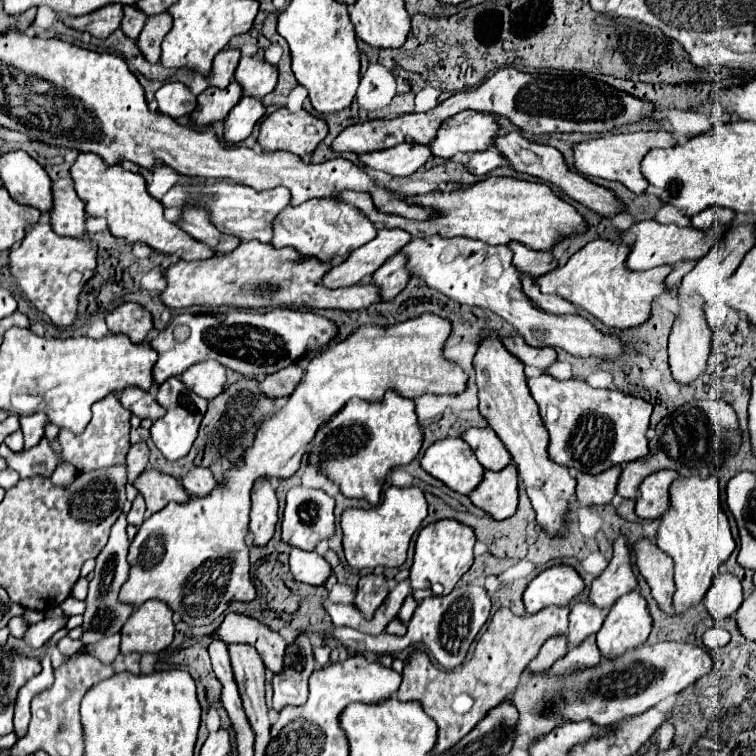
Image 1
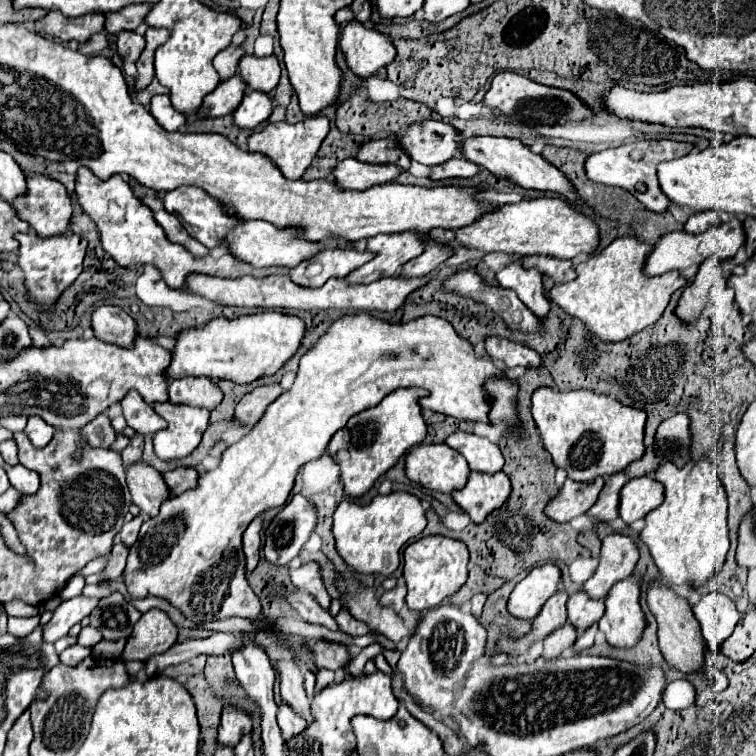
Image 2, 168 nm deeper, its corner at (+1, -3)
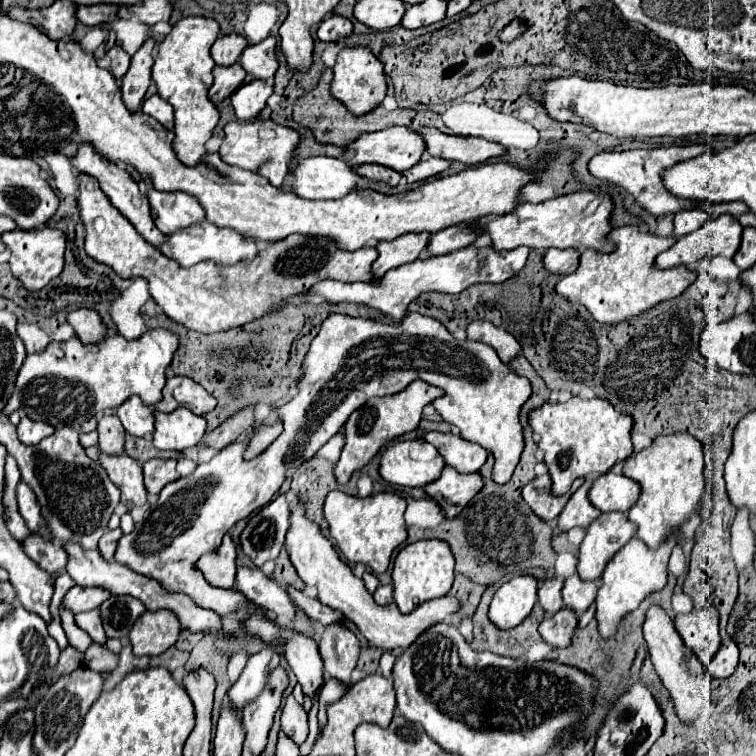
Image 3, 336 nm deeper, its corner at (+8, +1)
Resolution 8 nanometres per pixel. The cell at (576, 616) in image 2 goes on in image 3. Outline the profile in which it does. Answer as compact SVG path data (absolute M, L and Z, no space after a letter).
M574 574L564 582L562 598L564 598L566 608L574 610L580 616L594 604L596 592L598 592L598 588L594 582L580 582L578 576Z

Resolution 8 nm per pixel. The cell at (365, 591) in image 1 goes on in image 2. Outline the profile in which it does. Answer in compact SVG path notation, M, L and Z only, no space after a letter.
M341 610L335 620L337 620L337 624L339 624L339 630L345 632L345 634L349 634L349 636L363 636L363 634L369 632L367 624L361 624L359 620L355 620L355 618L353 618L349 612L345 612L345 610Z

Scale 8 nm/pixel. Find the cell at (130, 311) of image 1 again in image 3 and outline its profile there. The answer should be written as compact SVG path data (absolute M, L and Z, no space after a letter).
M78 308L68 314L68 324L76 330L76 336L84 344L96 344L106 338L106 324L94 308Z

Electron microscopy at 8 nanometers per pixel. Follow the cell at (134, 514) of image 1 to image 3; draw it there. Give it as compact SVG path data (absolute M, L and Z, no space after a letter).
M116 528L116 530L108 530L102 538L100 538L100 554L106 558L106 560L112 560L114 558L114 552L116 552L116 546L118 546L118 540L122 538L122 530Z

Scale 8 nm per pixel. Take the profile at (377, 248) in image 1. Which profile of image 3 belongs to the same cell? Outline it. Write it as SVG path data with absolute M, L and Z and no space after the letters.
M426 232L402 234L392 242L376 244L378 258L372 264L372 274L376 274L376 278L380 278L390 268L396 268L396 266L402 266L402 264L408 264L408 262L416 260L424 252L426 244L428 244L428 234Z

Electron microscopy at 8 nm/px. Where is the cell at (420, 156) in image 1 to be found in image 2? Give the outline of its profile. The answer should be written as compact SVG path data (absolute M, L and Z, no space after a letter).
M347 158L333 168L331 178L335 180L337 188L367 190L371 186L391 182L399 172L401 172L399 166L391 166L391 164L381 166L381 164L365 164L365 162L361 164L355 158Z

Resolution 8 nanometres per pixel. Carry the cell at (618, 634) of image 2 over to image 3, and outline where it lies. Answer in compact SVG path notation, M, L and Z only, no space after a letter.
M672 536L672 540L666 540L660 548L650 550L650 548L646 548L644 542L634 538L634 540L630 540L628 546L624 546L608 562L608 566L602 574L602 586L600 586L598 598L596 598L596 620L598 620L598 632L602 638L616 636L622 618L630 610L634 610L650 592L664 588L666 566L668 566L668 558L670 558L674 544L676 544L676 536Z

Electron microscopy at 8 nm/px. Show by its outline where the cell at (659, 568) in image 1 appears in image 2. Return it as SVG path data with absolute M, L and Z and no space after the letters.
M653 582L649 586L649 592L647 592L647 602L649 602L649 608L657 620L657 640L659 640L659 650L667 662L669 668L675 668L679 670L681 674L693 674L693 672L703 672L705 666L705 640L701 636L701 630L699 630L699 624L691 612L691 606L675 596L675 592L667 586L663 586L661 582Z

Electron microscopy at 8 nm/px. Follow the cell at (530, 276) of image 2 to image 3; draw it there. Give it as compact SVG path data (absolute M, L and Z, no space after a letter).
M520 246L516 250L494 250L494 248L462 248L456 250L452 254L444 254L444 256L432 256L432 258L418 258L410 264L398 266L388 270L382 278L376 278L372 282L352 282L352 284L344 284L344 282L336 282L336 280L320 280L318 284L314 284L306 294L302 296L322 296L326 302L338 304L338 302L358 302L358 304L366 304L372 306L384 314L388 314L394 322L400 322L406 316L406 308L408 304L424 294L424 292L446 292L446 294L458 294L464 288L468 288L470 284L476 283L503 283L512 278L514 274L518 274L528 258L528 248Z

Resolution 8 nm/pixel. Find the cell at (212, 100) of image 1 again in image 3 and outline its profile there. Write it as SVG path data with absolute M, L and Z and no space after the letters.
M240 64L216 66L214 68L214 84L208 90L208 96L210 96L212 104L220 104L232 92L236 92L236 88L240 88L244 84L244 78L246 78L246 72Z

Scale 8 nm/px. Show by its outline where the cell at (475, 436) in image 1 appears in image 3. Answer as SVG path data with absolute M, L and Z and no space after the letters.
M428 432L424 436L430 444L434 444L438 448L438 452L444 456L446 464L456 468L458 472L478 472L486 458L488 458L488 452L480 446L480 444L474 444L470 440L464 440L462 436L456 436L456 434L444 434L444 432Z

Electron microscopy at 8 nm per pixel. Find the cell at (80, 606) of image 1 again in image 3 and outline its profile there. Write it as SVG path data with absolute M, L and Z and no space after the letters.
M98 610L82 612L76 614L74 618L76 618L76 624L78 624L82 630L86 630L94 642L98 642L98 644L104 644L104 642L106 642L106 636L104 636L102 624L100 624L100 614L98 614Z

